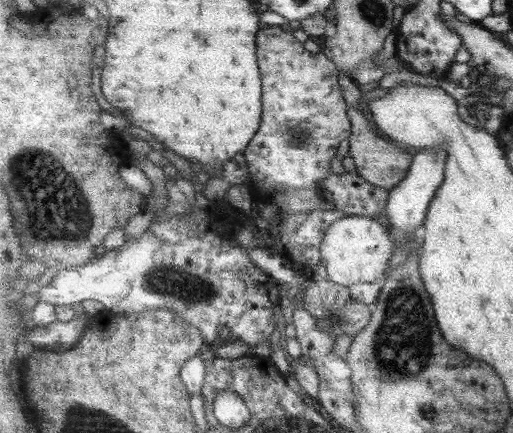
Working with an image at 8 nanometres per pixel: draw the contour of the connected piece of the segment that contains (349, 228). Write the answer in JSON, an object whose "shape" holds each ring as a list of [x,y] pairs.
{"shape":[[[350,216],[330,226],[325,241],[322,242],[321,252],[321,262],[326,268],[327,278],[349,287],[386,278],[390,259],[396,252],[396,244],[390,228],[386,229],[379,220],[366,216]]]}

